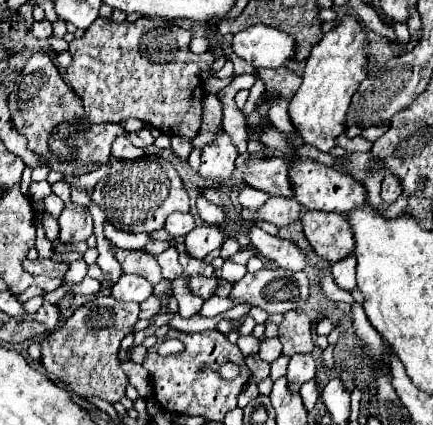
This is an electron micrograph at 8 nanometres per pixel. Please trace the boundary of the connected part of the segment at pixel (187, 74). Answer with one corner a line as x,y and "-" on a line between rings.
97,17
93,25
83,33
83,37
77,37
69,43
69,53
73,61
67,67
69,85
81,97
85,107
85,119
89,121
89,125
121,123
123,119
135,117
143,123
151,123
167,135
177,135
185,141
191,141
201,127
203,113
203,89
199,71
209,69
215,55
209,51
203,55
193,55
189,51
189,37
189,31
159,17
141,17
135,23
115,23
111,19

